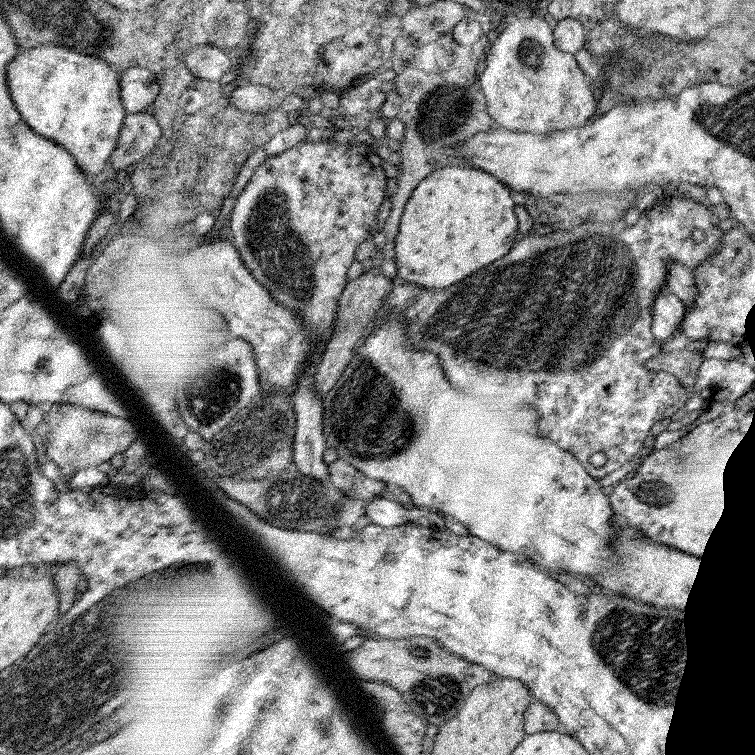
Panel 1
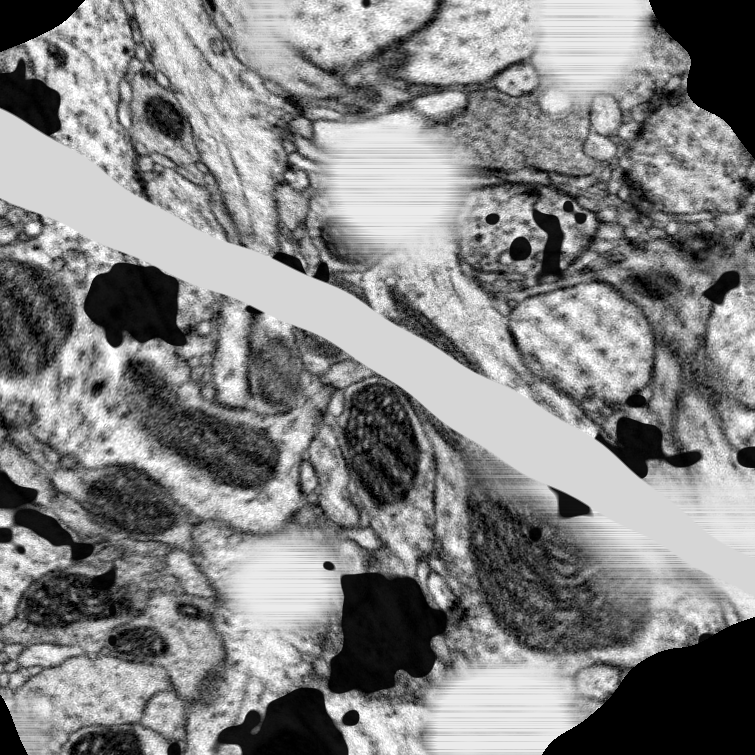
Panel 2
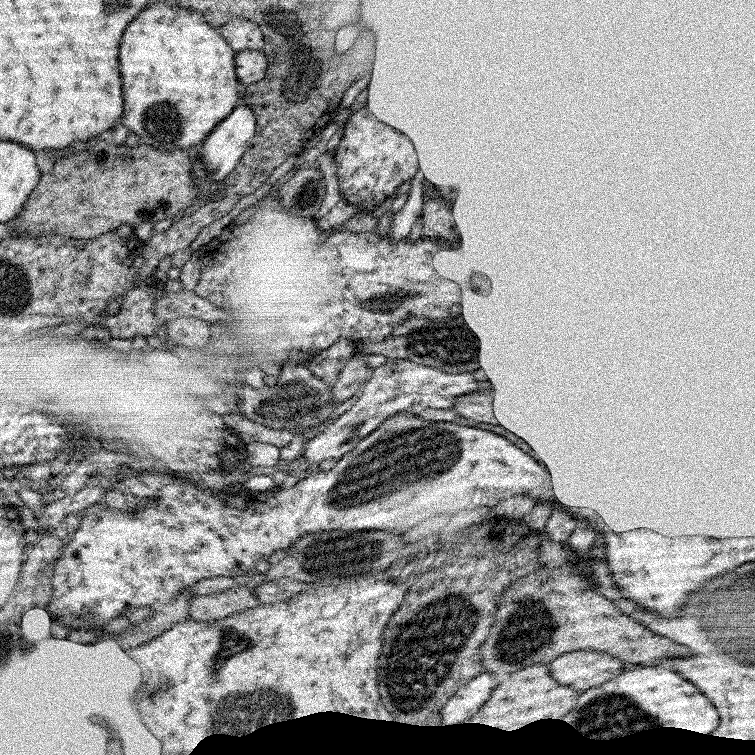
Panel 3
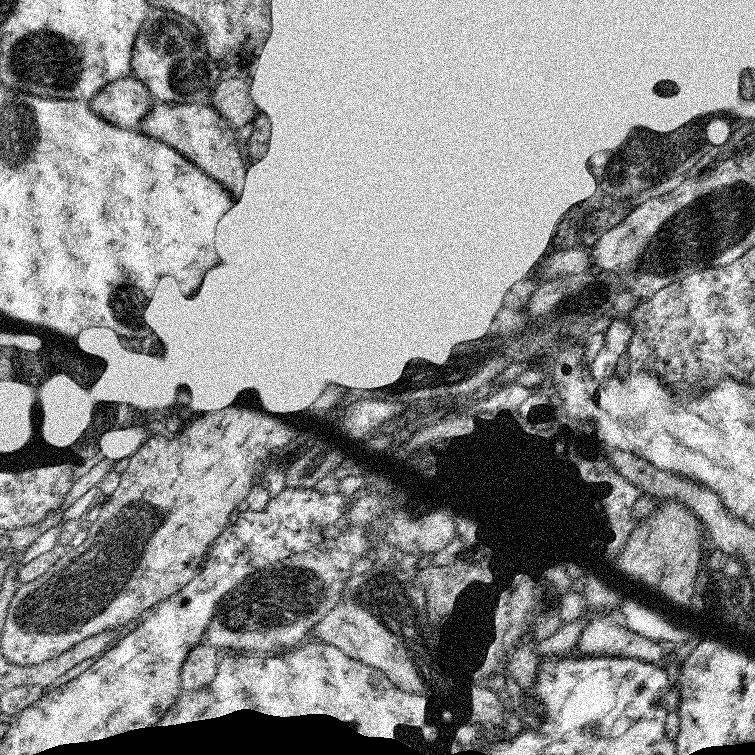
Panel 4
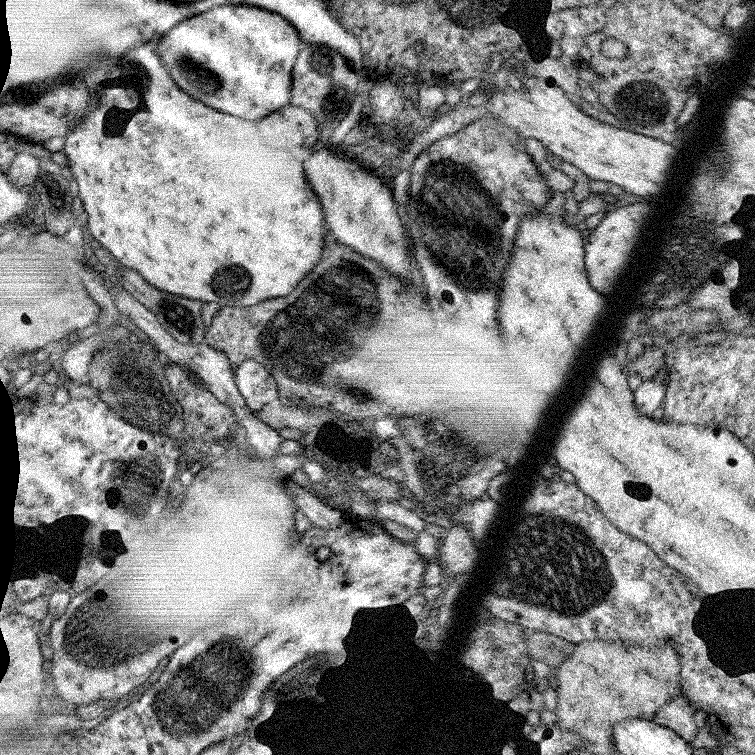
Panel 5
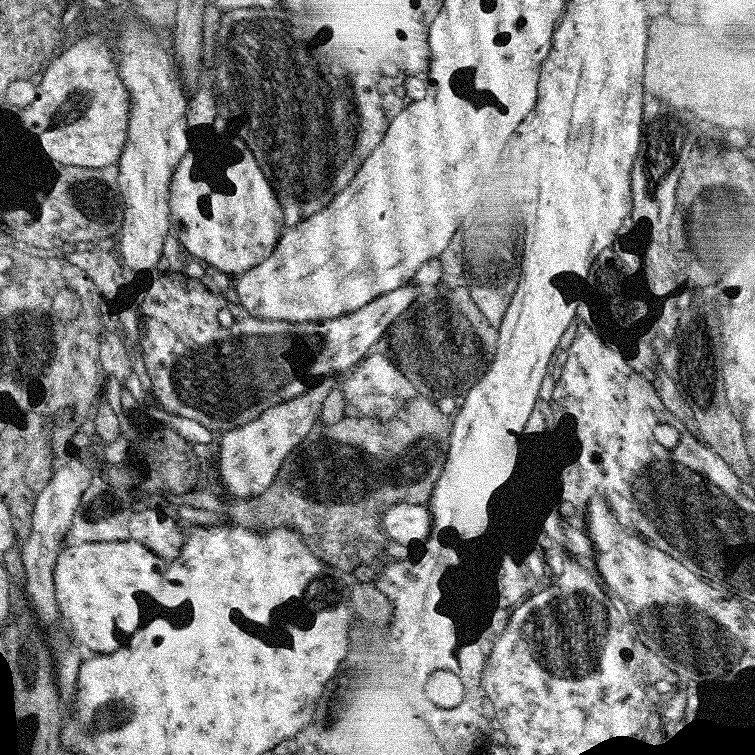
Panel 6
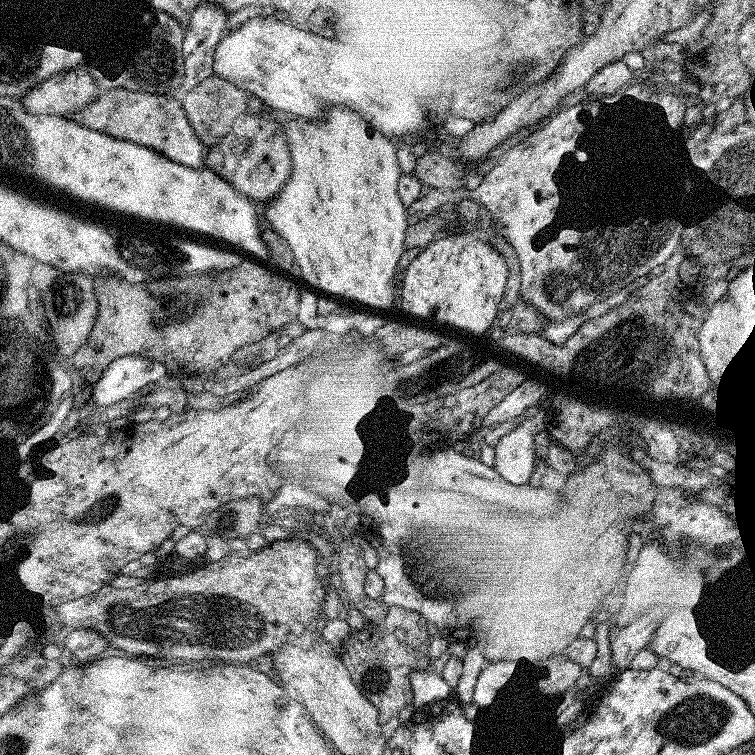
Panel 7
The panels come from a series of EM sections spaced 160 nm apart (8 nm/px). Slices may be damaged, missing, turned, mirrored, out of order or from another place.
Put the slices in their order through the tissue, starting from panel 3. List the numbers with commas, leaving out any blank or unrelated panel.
3, 2, 1, 6, 5, 4, 7

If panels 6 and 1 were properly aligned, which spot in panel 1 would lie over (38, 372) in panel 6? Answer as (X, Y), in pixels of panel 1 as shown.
(284, 21)

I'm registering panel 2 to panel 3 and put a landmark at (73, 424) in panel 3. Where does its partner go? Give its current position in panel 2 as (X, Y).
(119, 142)

